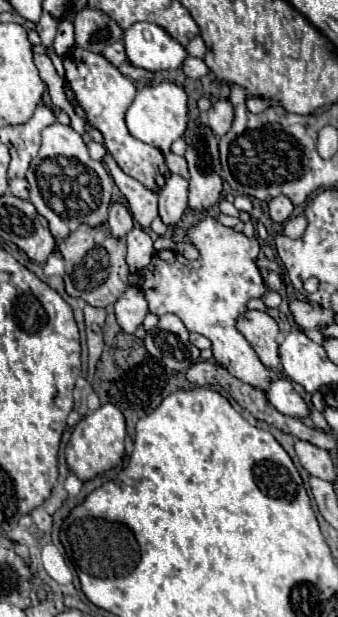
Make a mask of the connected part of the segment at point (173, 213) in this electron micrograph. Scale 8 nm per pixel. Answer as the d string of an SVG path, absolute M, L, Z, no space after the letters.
M170 175L166 179L166 187L158 193L158 213L166 227L176 227L184 213L188 201L188 183L180 175Z

